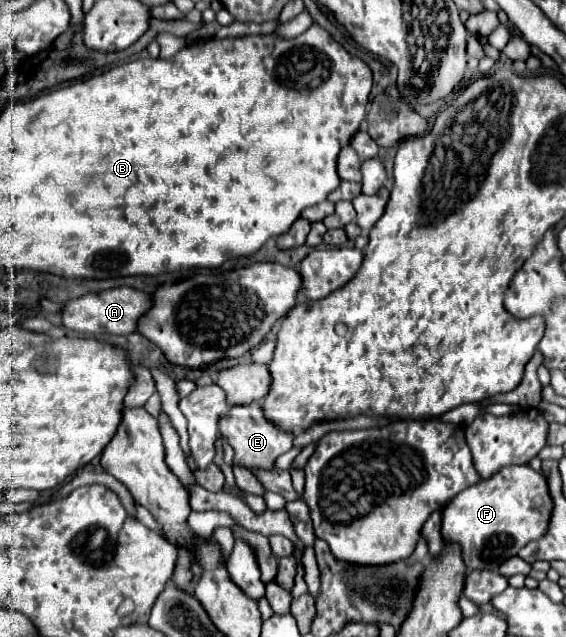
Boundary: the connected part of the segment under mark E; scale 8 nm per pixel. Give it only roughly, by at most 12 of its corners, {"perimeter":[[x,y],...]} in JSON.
{"perimeter":[[257,401],[233,405],[219,433],[239,467],[273,467],[293,447]]}

